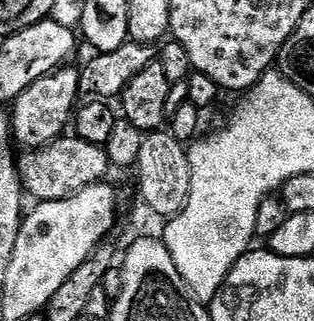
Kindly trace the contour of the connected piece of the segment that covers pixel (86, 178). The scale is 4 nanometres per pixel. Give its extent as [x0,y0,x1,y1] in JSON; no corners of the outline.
[18,134,110,201]

